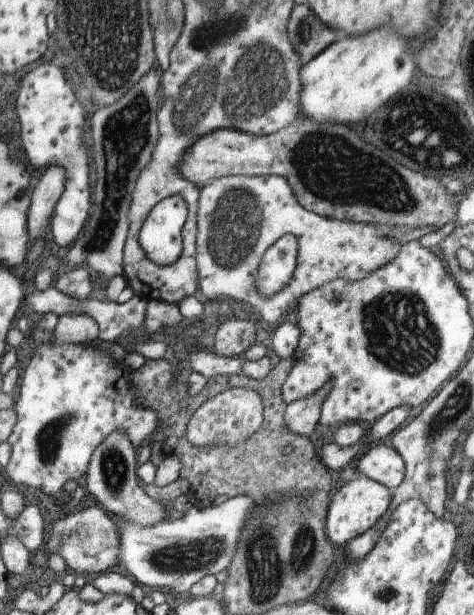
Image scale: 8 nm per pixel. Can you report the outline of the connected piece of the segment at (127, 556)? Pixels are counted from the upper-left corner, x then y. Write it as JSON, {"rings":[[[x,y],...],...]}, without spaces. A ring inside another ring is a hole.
{"rings":[[[238,495],[216,506],[194,505],[185,513],[183,519],[168,519],[148,527],[134,525],[132,521],[122,521],[118,527],[120,531],[118,567],[130,579],[137,579],[136,582],[144,583],[146,587],[162,587],[162,591],[171,591],[174,595],[186,595],[186,591],[190,591],[192,585],[202,577],[227,569],[228,564],[232,563],[232,557],[236,555],[240,531],[246,525],[246,521],[258,511],[258,507],[260,505],[256,505],[252,497]]]}

